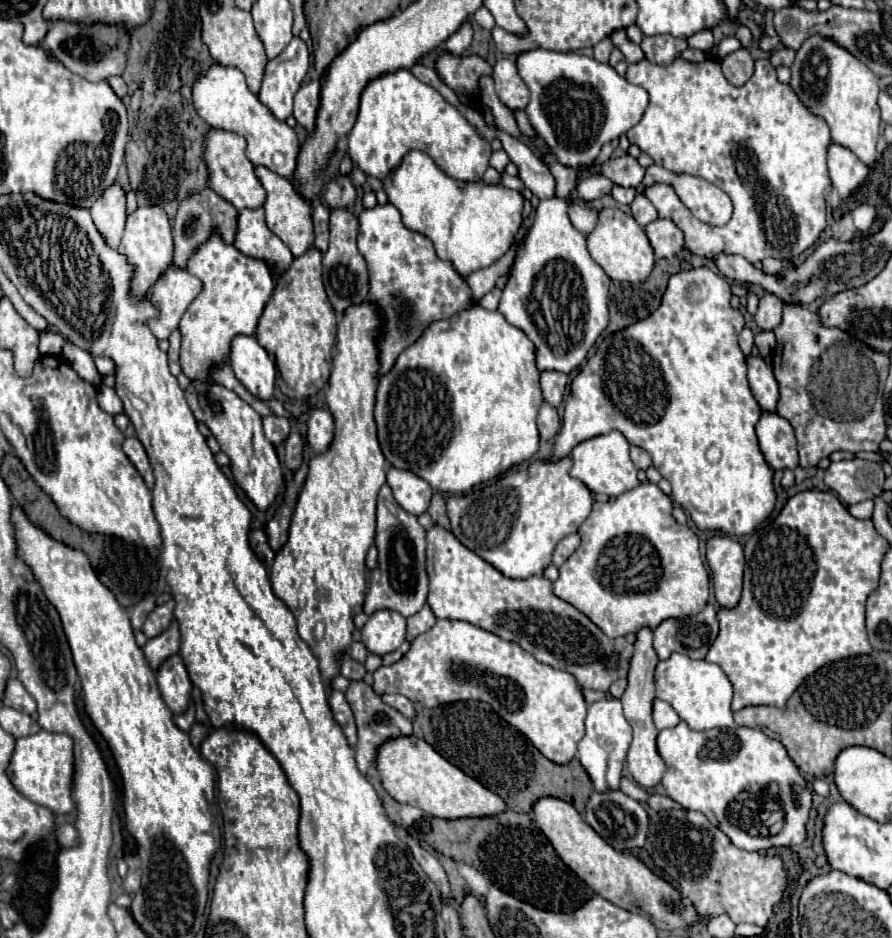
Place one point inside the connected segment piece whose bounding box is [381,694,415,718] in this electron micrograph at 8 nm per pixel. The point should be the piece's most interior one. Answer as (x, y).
(399, 702)

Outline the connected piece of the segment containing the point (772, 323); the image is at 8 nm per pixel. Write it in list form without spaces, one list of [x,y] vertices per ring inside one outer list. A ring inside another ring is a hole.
[[[761,296],[759,298],[759,308],[755,312],[755,322],[761,330],[775,330],[781,322],[781,308],[783,308],[783,302],[775,296]]]

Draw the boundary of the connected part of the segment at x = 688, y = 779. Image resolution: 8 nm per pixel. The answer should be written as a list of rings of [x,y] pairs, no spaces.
[[[679,722],[675,728],[667,728],[667,730],[659,732],[659,736],[657,736],[657,750],[659,750],[661,758],[667,764],[667,772],[663,776],[663,788],[665,788],[667,796],[677,800],[679,804],[683,804],[683,808],[687,808],[687,810],[697,810],[697,812],[705,814],[711,822],[715,822],[729,836],[729,840],[737,848],[747,850],[747,852],[759,852],[759,850],[767,850],[771,846],[795,846],[795,844],[801,844],[805,840],[805,824],[807,824],[809,810],[811,810],[811,792],[807,790],[805,778],[799,774],[799,768],[789,760],[789,756],[785,752],[785,746],[779,740],[773,740],[767,734],[763,734],[761,730],[753,730],[753,728],[737,726],[737,728],[729,728],[729,730],[717,730],[715,728],[715,730],[697,732],[697,730],[691,730],[687,726],[687,722]]]

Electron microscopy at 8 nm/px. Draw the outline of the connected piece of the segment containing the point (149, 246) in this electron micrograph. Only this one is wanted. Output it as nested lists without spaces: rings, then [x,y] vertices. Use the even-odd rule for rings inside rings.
[[[139,206],[135,212],[131,212],[127,216],[125,234],[119,244],[119,252],[127,254],[129,262],[137,266],[135,278],[131,282],[133,294],[147,292],[173,260],[173,236],[165,210],[161,210],[161,206]]]

